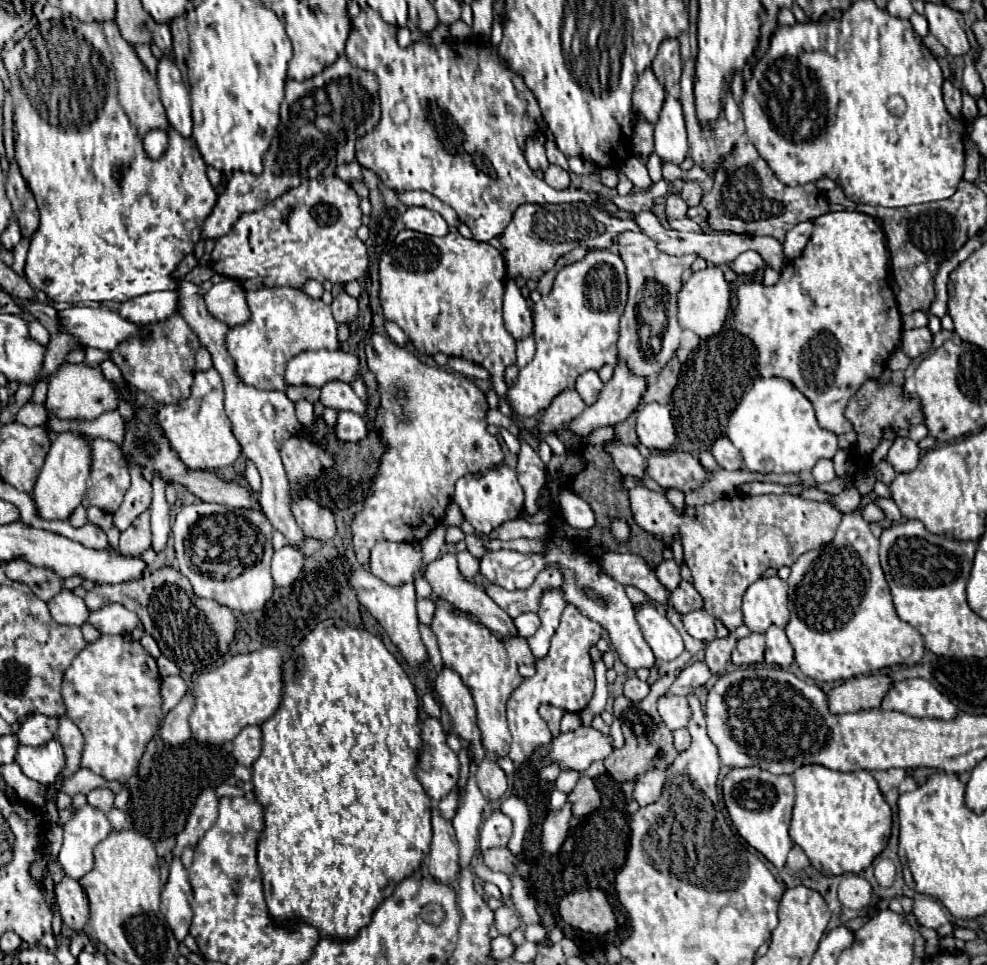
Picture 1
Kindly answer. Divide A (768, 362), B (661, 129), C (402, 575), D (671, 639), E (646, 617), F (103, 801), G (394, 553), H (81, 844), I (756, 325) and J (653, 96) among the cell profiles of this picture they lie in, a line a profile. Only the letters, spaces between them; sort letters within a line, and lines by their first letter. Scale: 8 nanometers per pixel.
A I
B
C G
D E
F
H
J

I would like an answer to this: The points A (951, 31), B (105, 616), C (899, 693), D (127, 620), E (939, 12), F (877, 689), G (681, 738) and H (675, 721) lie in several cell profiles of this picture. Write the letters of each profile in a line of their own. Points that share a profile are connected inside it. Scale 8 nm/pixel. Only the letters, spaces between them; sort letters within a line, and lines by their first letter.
A E
B D
C
F
G
H

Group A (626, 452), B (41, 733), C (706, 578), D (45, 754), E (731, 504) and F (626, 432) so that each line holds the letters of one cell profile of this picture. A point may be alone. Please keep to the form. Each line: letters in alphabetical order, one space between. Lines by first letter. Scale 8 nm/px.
A
B
C E
D
F

